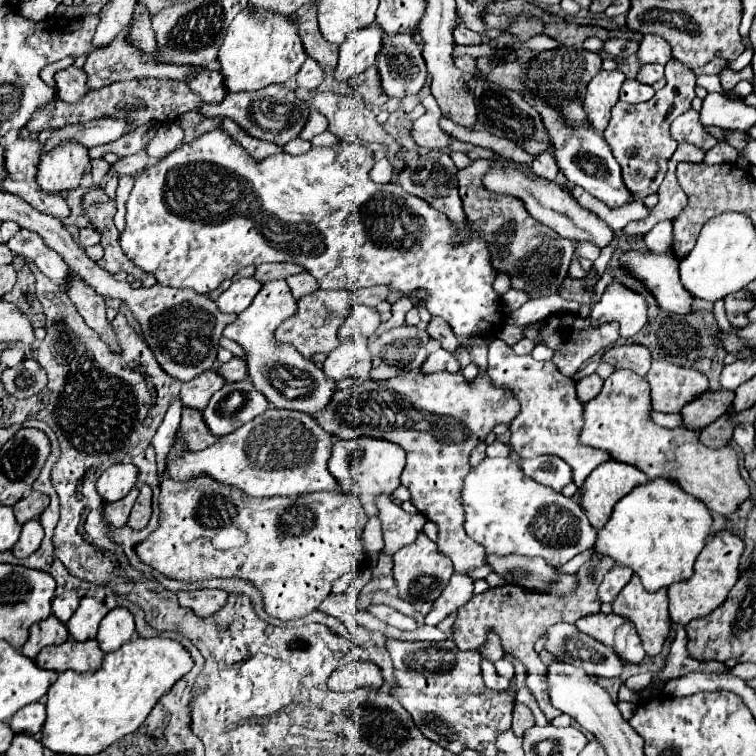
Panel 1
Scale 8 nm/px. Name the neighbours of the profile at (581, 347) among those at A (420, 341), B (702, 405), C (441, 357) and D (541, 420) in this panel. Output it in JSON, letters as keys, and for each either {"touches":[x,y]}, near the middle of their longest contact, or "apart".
{"A":"apart","B":"apart","C":"apart","D":{"touches":[559,369]}}

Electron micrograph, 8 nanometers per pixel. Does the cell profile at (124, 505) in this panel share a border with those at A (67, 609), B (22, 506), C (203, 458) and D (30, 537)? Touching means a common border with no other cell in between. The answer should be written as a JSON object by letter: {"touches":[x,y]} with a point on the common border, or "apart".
{"A":"apart","B":"apart","C":"apart","D":"apart"}

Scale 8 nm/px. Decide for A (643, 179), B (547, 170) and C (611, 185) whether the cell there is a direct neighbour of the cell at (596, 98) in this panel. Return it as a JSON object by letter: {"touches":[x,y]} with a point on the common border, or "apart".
{"A":{"touches":[610,116]},"B":"apart","C":{"touches":[596,130]}}

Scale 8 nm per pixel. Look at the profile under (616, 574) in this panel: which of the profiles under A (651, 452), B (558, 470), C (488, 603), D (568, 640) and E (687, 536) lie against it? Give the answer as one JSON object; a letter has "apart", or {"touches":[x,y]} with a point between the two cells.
{"A":"apart","B":"apart","C":{"touches":[602,581]},"D":"apart","E":{"touches":[626,566]}}

